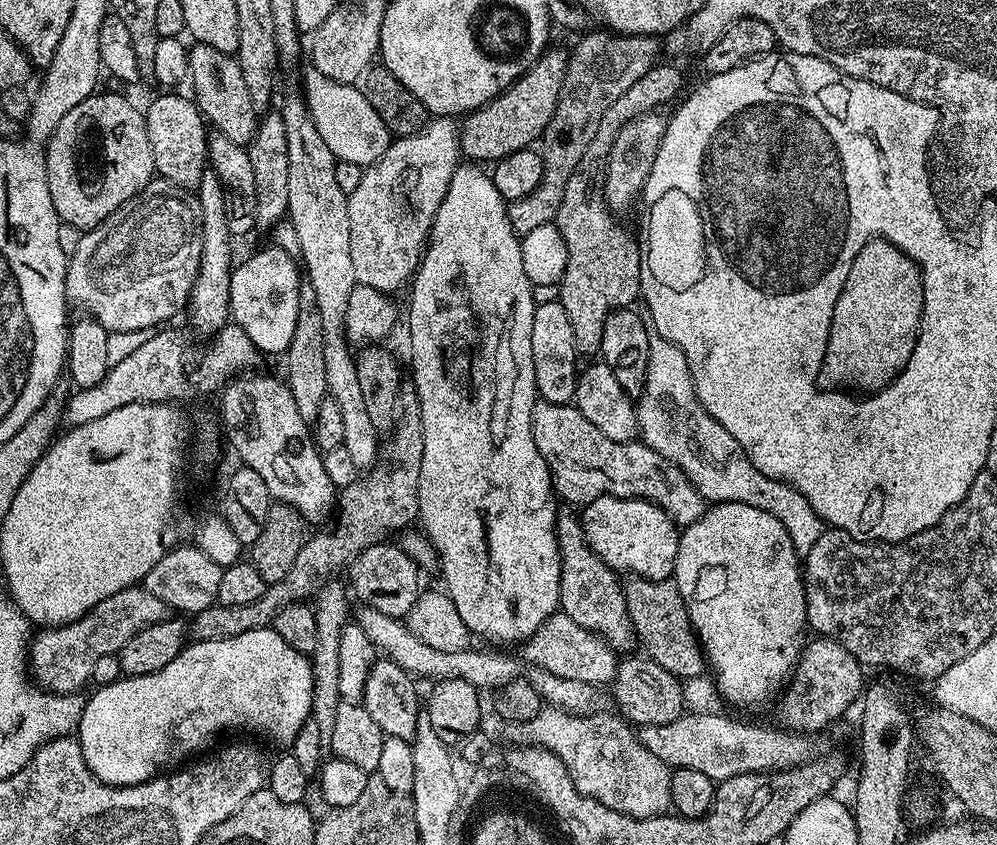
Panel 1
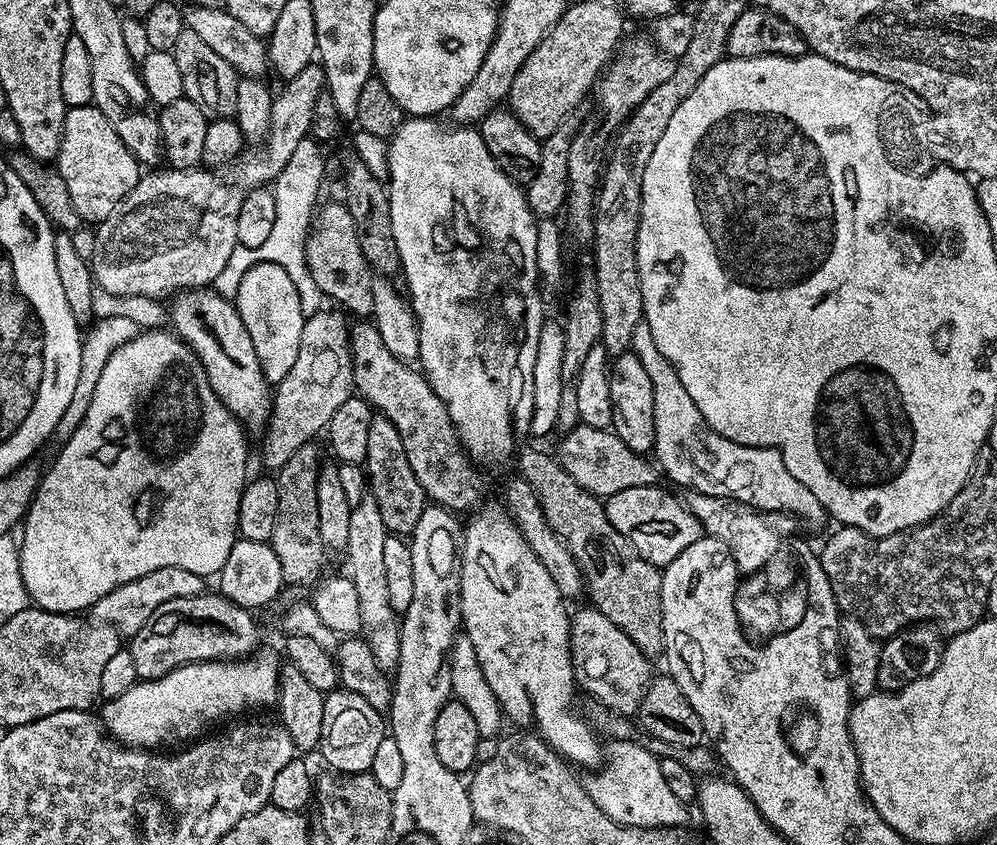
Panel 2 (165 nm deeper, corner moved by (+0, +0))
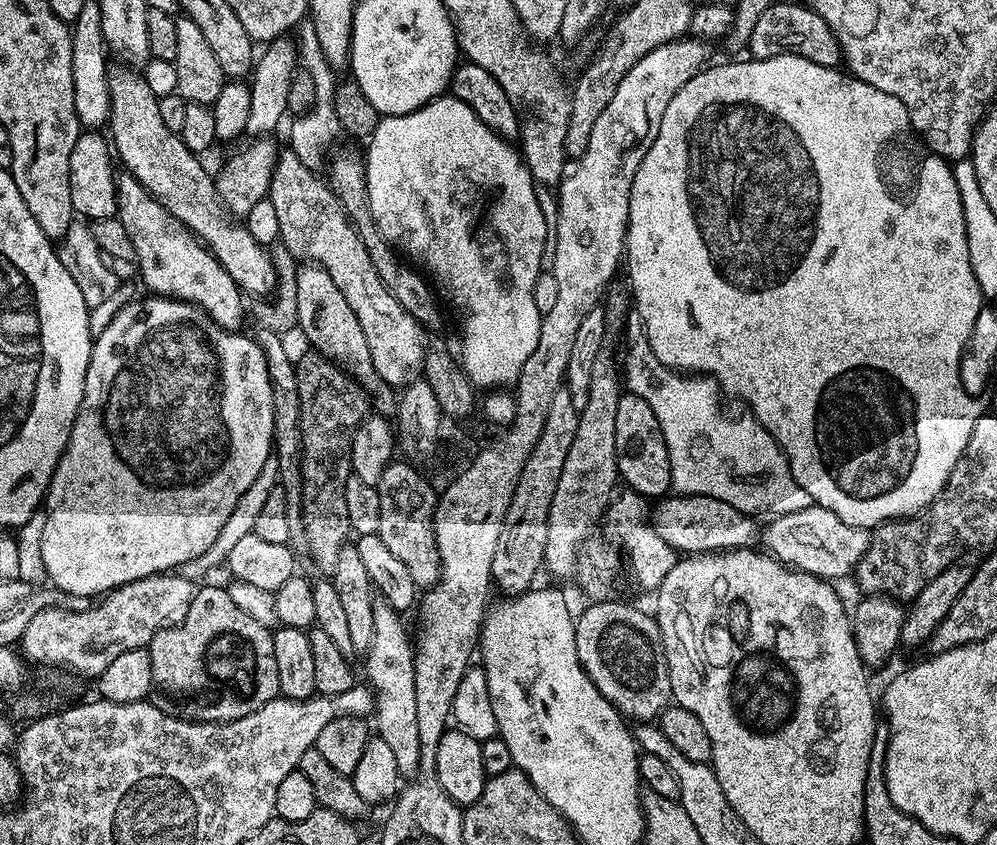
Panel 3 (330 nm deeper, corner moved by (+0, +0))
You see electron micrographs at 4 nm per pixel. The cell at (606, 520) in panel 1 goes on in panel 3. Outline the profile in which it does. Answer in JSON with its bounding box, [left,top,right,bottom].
[650,494,762,554]

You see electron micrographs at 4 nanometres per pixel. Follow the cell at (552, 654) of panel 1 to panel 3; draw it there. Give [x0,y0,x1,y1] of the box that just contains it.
[575,598,672,722]

